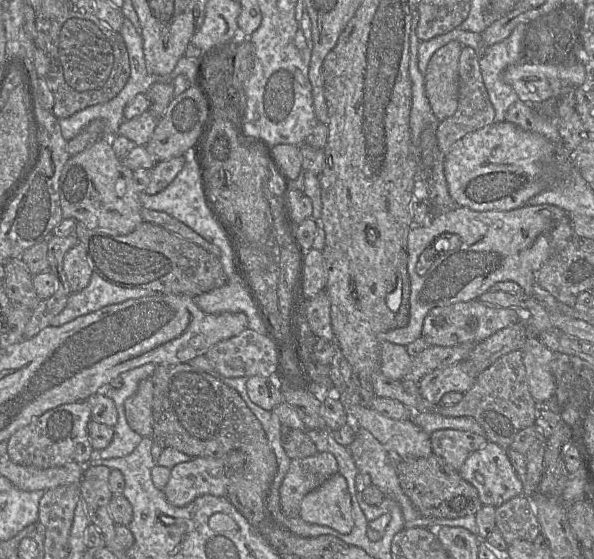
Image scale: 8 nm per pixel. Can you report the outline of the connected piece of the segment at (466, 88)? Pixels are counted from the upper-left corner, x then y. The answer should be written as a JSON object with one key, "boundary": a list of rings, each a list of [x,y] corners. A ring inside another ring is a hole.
{"boundary":[[[462,47],[458,66],[458,106],[452,116],[439,121],[436,130],[439,152],[443,157],[449,152],[451,146],[464,135],[475,132],[495,122],[495,111],[483,83],[479,58],[480,54],[473,48]]]}

